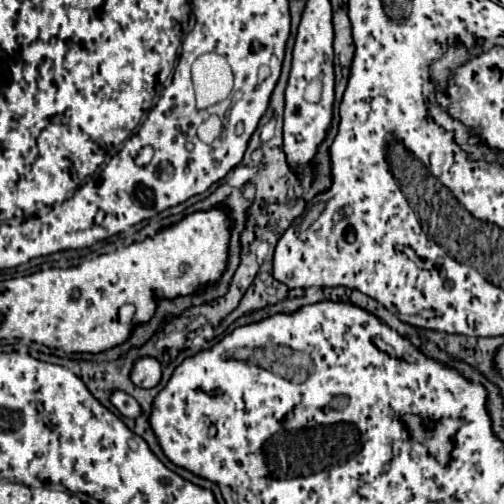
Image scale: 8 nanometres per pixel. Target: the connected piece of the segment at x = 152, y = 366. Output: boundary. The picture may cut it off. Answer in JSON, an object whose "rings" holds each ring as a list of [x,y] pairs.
{"rings":[[[140,358],[132,368],[132,382],[140,388],[154,388],[162,380],[162,368],[156,358]]]}

